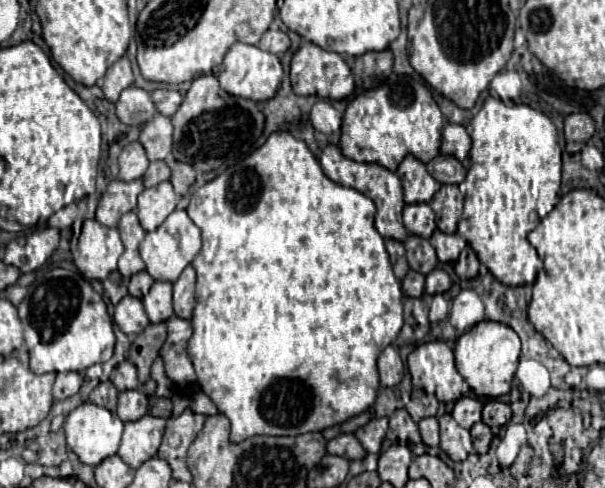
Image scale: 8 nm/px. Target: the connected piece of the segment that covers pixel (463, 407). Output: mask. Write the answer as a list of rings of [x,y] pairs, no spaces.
[[[459,398],[455,402],[455,408],[453,408],[453,418],[461,426],[471,428],[475,422],[481,420],[481,410],[483,410],[481,400],[477,400],[477,398]]]

